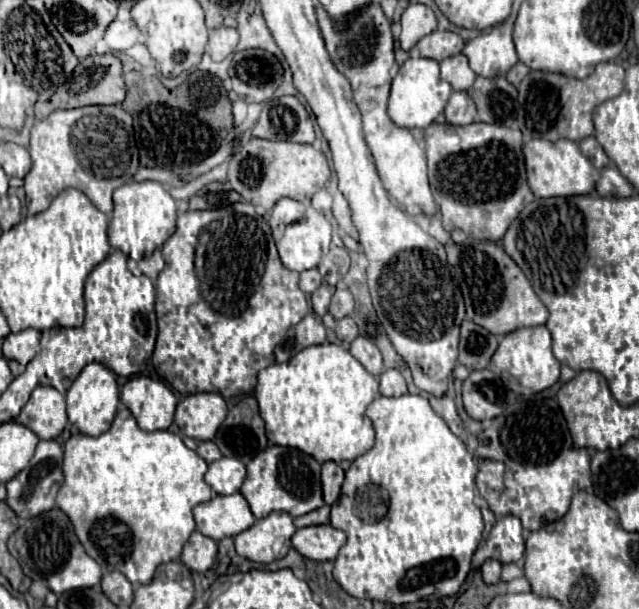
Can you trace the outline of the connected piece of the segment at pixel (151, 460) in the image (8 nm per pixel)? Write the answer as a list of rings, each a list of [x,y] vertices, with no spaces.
[[[121,403],[109,431],[99,437],[77,433],[67,439],[63,457],[65,481],[55,501],[71,519],[75,535],[87,555],[91,555],[103,571],[121,571],[133,585],[139,585],[149,583],[161,563],[179,559],[183,543],[195,529],[191,509],[213,497],[211,487],[203,481],[205,471],[207,463],[193,449],[185,447],[179,435],[169,431],[141,431],[131,411]]]

